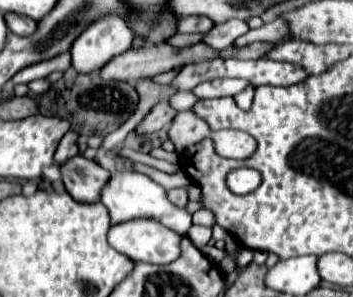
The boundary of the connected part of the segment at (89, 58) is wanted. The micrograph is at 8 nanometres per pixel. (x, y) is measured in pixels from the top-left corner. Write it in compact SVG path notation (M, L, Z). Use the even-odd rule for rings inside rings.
M101 17L77 37L71 47L73 69L77 73L95 73L113 57L131 47L133 31L121 17Z

